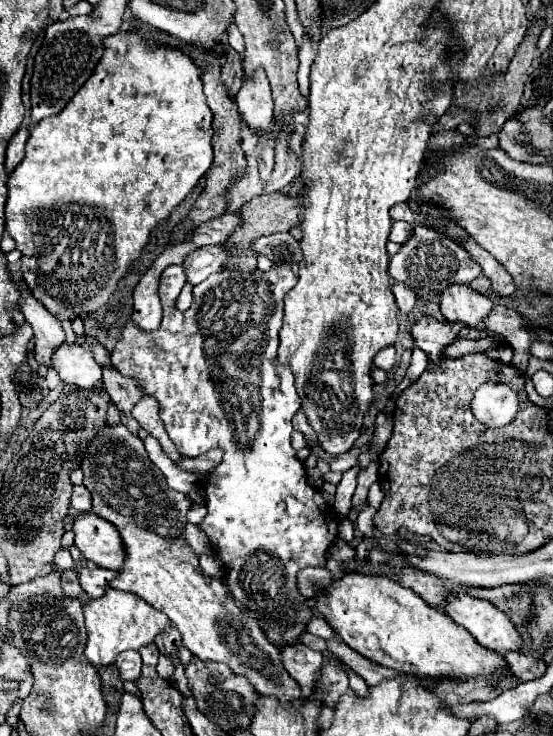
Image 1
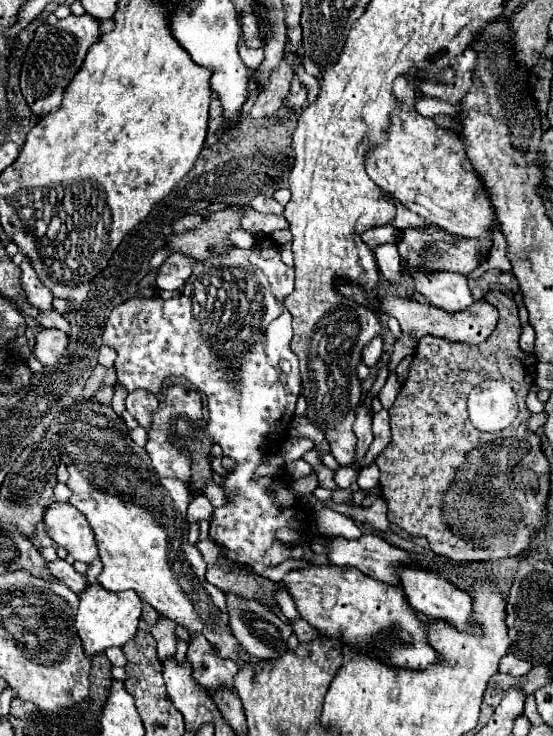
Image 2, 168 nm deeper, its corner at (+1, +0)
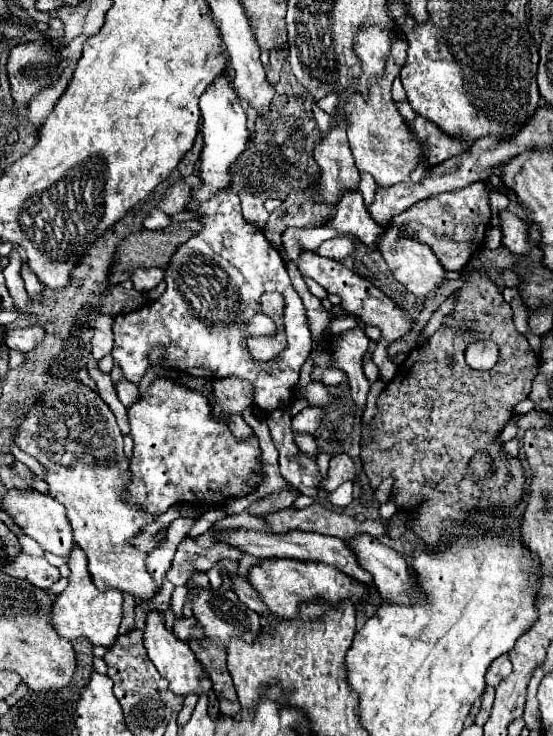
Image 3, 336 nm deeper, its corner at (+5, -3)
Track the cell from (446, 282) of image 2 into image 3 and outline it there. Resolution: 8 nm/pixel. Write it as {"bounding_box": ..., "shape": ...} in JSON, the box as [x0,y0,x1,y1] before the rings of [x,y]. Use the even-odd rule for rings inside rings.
{"bounding_box":[381,227,445,297],"shape":[[[391,227],[383,233],[381,237],[381,255],[387,261],[391,273],[395,275],[395,279],[413,295],[417,297],[427,297],[429,293],[437,293],[439,285],[443,285],[445,279],[445,269],[441,267],[439,259],[433,255],[433,251],[427,245],[421,245],[415,239],[409,237],[401,237],[401,231],[397,227]]]}

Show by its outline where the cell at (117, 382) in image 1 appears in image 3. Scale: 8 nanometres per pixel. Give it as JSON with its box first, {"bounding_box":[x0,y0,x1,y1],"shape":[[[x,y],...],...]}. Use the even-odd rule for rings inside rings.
{"bounding_box":[91,315,113,361],"shape":[[[101,315],[95,321],[95,335],[91,339],[93,343],[93,357],[99,361],[113,349],[113,331],[111,331],[111,319],[109,315]]]}

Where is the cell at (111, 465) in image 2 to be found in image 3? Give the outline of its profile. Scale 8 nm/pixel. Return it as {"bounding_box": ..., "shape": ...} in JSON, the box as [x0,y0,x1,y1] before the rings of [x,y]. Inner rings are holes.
{"bounding_box":[15,381,159,601],"shape":[[[67,381],[67,385],[55,387],[43,397],[21,421],[15,437],[17,447],[47,467],[49,495],[65,505],[75,541],[87,553],[95,587],[101,591],[119,589],[137,601],[151,601],[159,587],[145,567],[149,553],[137,551],[131,541],[157,515],[149,515],[149,511],[141,511],[125,499],[131,483],[129,459],[123,453],[123,435],[113,411],[81,381]]]}

